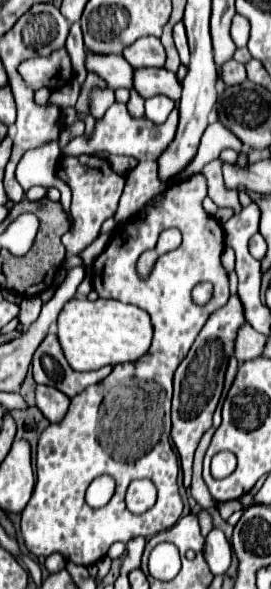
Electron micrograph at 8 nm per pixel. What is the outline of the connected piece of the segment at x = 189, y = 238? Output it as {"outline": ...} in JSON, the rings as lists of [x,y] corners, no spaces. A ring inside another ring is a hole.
{"outline":[[[201,173],[191,175],[187,181],[173,183],[163,193],[163,199],[157,205],[145,205],[145,213],[139,213],[135,219],[129,219],[129,221],[117,225],[113,229],[109,245],[93,263],[95,291],[99,295],[103,295],[105,299],[119,299],[123,303],[131,303],[131,305],[145,309],[151,315],[155,335],[153,335],[153,345],[147,355],[143,355],[135,363],[115,365],[111,375],[105,377],[99,385],[93,385],[71,399],[71,407],[61,423],[53,423],[41,433],[41,439],[37,445],[37,485],[35,485],[33,497],[31,497],[29,505],[23,509],[23,517],[21,517],[21,533],[23,533],[25,545],[37,557],[41,557],[41,555],[49,557],[51,553],[61,553],[67,561],[89,567],[89,565],[97,563],[101,557],[105,557],[107,549],[113,543],[117,543],[117,541],[129,543],[133,537],[139,537],[139,535],[153,537],[153,535],[173,527],[183,513],[183,499],[179,495],[179,485],[177,485],[179,461],[169,443],[173,373],[177,371],[177,365],[187,355],[189,347],[193,345],[195,337],[203,329],[209,315],[213,311],[221,309],[229,299],[229,277],[221,263],[221,255],[225,249],[225,233],[223,233],[221,223],[215,217],[207,215],[207,211],[203,209],[205,197],[207,197],[207,181]],[[169,227],[177,227],[181,231],[183,243],[175,251],[161,255],[155,261],[151,273],[147,277],[141,277],[137,273],[139,255],[147,249],[155,249],[161,231],[165,231]],[[201,281],[209,281],[215,287],[211,303],[203,305],[203,307],[193,305],[193,301],[191,301],[191,289],[193,289],[193,285],[197,285]],[[99,475],[111,475],[115,479],[117,487],[115,487],[115,493],[113,493],[111,501],[107,503],[107,507],[91,509],[85,503],[85,489]],[[135,479],[151,479],[159,491],[155,507],[143,515],[133,515],[125,507],[127,487]]]}

